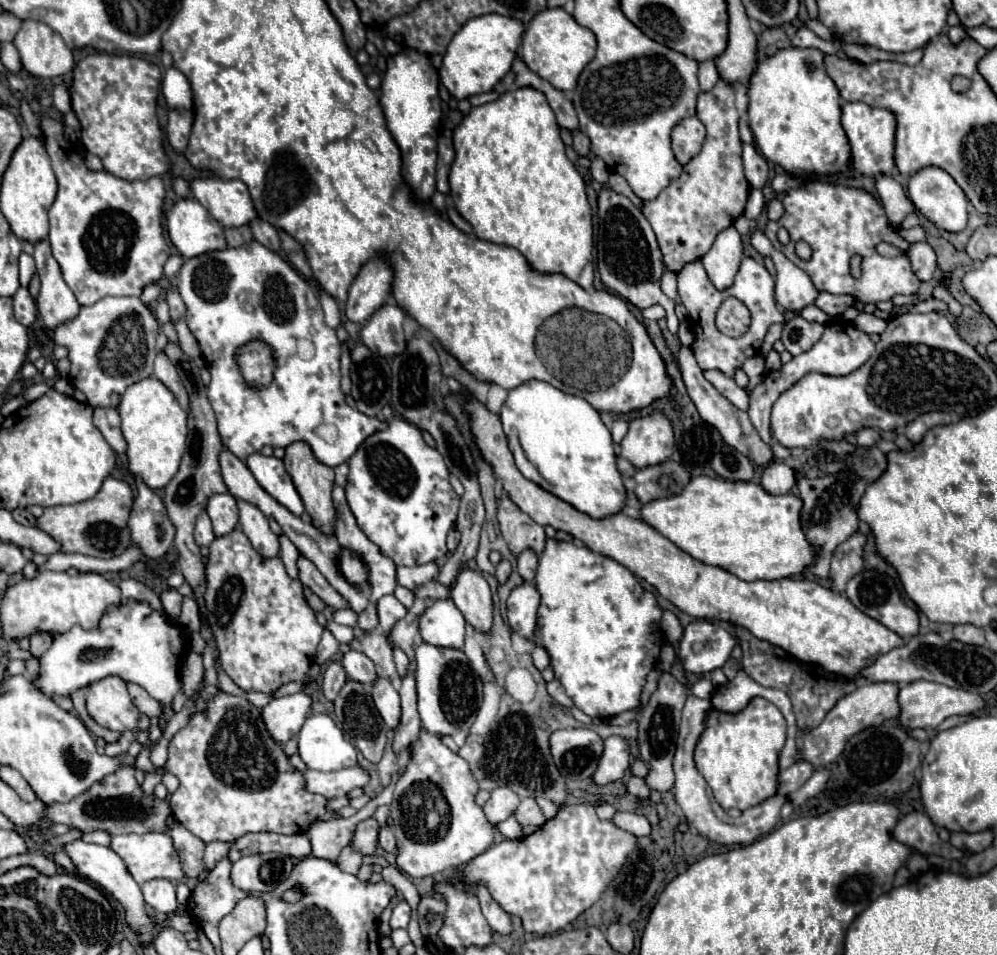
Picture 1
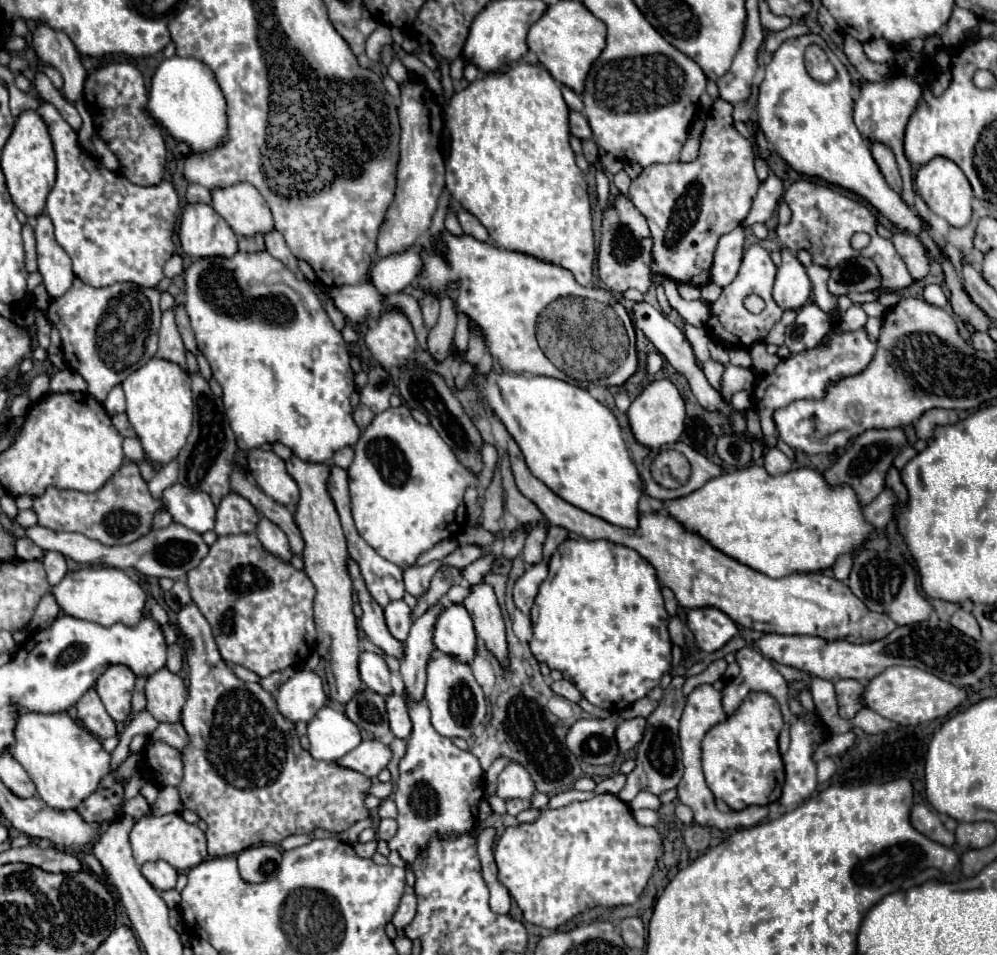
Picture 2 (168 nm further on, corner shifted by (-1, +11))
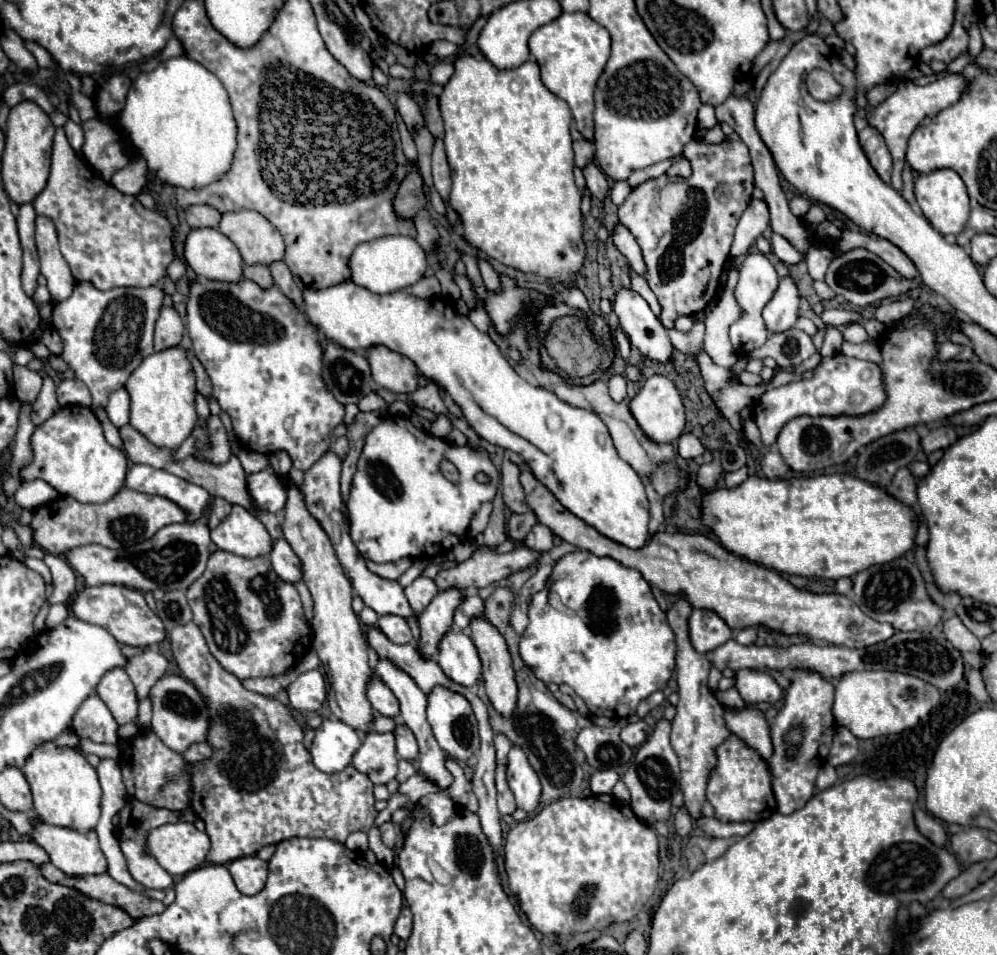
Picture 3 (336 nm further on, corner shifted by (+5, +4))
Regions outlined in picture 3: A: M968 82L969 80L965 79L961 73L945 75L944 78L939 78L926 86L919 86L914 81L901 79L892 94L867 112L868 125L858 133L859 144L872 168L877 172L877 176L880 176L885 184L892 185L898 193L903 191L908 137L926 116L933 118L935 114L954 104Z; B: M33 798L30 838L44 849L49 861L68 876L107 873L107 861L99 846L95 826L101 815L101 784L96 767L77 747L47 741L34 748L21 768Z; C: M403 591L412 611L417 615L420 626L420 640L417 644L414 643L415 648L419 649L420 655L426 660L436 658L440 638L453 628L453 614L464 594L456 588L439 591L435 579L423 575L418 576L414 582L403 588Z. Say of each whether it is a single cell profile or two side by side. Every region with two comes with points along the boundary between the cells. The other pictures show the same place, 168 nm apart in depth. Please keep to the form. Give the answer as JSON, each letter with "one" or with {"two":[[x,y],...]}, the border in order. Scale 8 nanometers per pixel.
{"A":{"two":[[868,125],[880,134],[891,155],[891,184]]},"B":{"two":[[34,816],[38,816],[47,823],[71,827],[78,831],[94,829]]},"C":{"two":[[439,591],[427,604],[416,614]]}}

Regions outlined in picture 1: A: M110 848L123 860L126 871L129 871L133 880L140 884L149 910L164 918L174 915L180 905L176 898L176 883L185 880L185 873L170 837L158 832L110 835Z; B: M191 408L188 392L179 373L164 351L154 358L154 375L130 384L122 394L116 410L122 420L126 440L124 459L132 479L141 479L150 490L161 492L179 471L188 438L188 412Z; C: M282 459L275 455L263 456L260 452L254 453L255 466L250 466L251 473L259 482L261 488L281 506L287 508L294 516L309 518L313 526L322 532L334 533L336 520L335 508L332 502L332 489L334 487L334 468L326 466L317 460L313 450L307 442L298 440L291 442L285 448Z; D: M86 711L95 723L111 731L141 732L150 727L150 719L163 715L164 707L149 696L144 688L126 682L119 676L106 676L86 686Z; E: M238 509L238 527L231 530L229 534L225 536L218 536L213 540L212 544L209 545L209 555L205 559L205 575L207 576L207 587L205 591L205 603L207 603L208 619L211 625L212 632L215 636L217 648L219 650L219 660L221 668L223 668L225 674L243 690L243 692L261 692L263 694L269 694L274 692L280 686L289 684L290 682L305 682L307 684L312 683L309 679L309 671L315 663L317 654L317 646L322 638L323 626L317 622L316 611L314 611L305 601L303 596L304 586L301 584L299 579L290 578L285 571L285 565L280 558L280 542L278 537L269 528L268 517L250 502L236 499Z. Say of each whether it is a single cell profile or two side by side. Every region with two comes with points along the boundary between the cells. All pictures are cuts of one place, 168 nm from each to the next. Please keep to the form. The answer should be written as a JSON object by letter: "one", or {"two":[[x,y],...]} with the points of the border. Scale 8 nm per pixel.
{"A":{"two":[[176,882],[165,878],[154,878],[140,885]]},"B":{"two":[[154,374],[170,391],[178,405],[187,413]]},"C":{"two":[[282,458],[283,465],[304,506],[305,515]]},"D":{"two":[[126,682],[125,687],[130,700],[142,713],[145,713],[150,718]]},"E":{"two":[[238,526],[249,543],[262,555],[265,557],[279,557]]}}

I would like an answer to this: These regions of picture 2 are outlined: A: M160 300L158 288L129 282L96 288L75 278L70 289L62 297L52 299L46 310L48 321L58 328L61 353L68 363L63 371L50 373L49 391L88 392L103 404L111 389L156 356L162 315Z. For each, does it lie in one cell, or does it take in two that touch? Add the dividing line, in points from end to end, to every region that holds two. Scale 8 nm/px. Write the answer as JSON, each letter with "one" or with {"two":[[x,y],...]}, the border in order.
{"A":{"two":[[68,368],[74,370],[83,379],[86,383],[87,391]]}}

